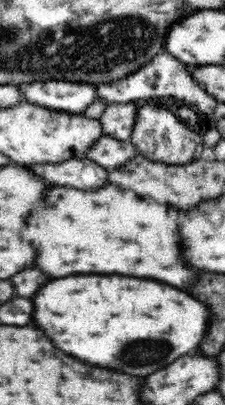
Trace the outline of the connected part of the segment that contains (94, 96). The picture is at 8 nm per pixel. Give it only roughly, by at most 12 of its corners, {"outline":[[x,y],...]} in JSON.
{"outline":[[48,80],[20,84],[28,104],[84,114],[94,84]]}

